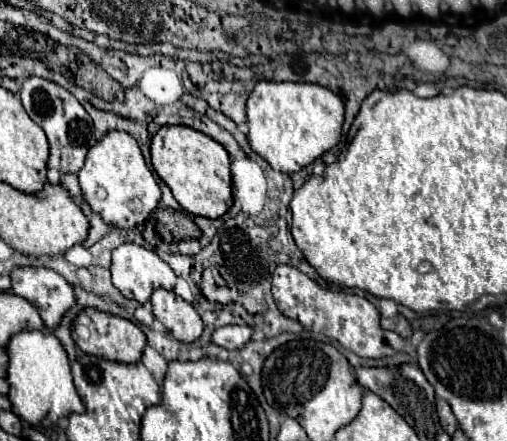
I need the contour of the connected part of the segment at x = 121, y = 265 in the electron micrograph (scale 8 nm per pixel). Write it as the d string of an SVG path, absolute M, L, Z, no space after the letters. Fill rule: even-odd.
M121 244L119 248L113 250L113 264L111 264L111 276L113 284L121 290L123 296L135 298L141 304L151 298L151 292L157 288L173 290L175 288L175 272L171 270L169 264L165 264L153 250L147 250L137 244Z

